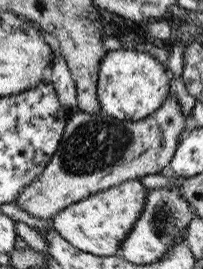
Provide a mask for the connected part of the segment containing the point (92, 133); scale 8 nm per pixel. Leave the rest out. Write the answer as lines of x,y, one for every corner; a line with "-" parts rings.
169,94
160,108
139,121
120,120
104,112
74,114
68,124
60,146
56,149
50,162
28,186
24,186
16,198
17,204
33,216
52,219
58,211
100,191
118,186
127,180
141,179
146,174
161,173
170,164
177,149
178,136
184,132
186,118
180,109
178,96

